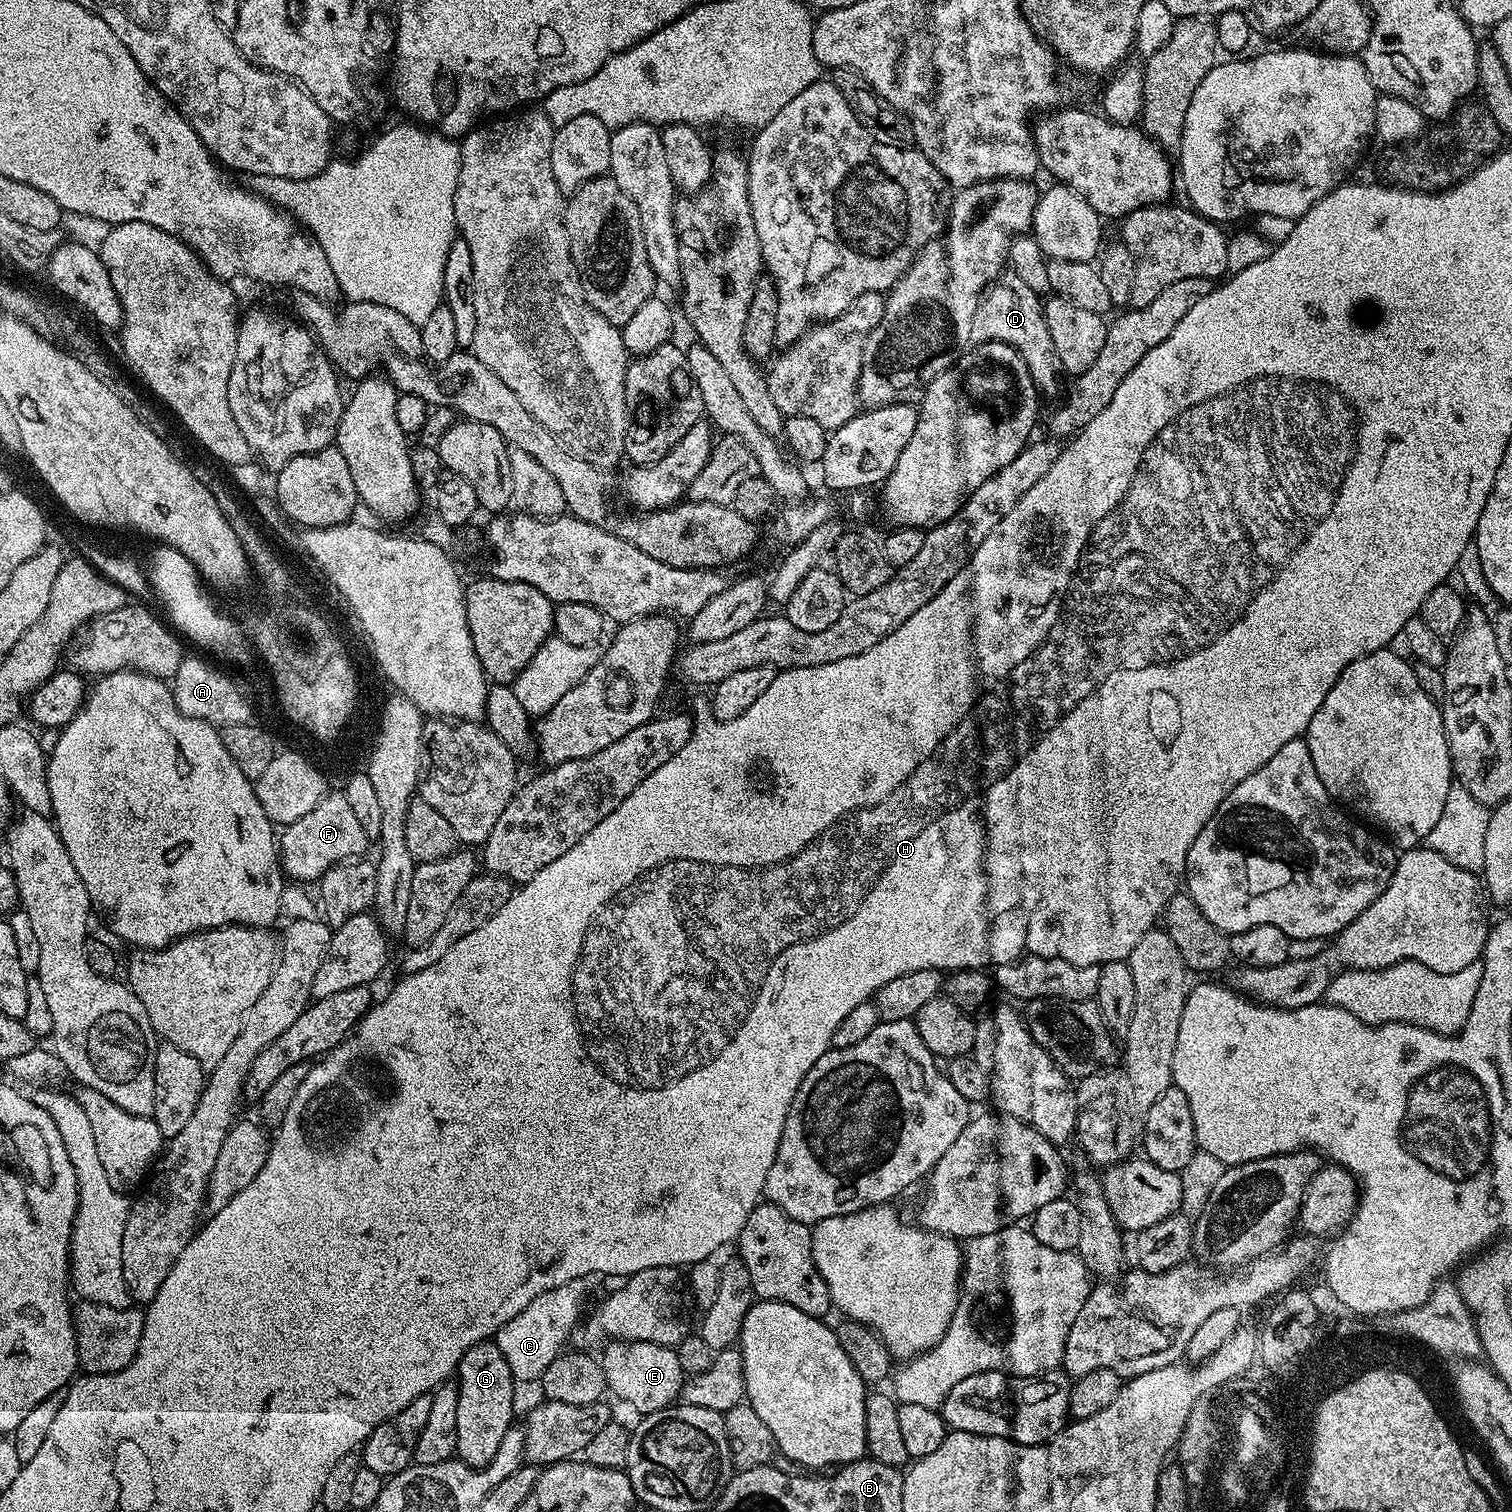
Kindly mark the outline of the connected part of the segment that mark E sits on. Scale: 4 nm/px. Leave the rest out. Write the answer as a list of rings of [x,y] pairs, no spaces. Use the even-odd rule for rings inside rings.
[[[641,1340],[605,1344],[608,1345],[604,1348],[604,1356],[599,1357],[599,1362],[606,1374],[608,1392],[625,1400],[634,1411],[639,1414],[657,1412],[669,1407],[681,1395],[686,1373],[678,1366],[675,1347]]]

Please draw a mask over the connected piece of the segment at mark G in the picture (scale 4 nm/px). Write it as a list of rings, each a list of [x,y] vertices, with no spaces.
[[[491,1340],[470,1346],[462,1354],[460,1365],[456,1367],[458,1379],[458,1438],[455,1455],[469,1468],[485,1468],[498,1454],[502,1438],[508,1428],[513,1427],[512,1387],[514,1381],[502,1350]]]

